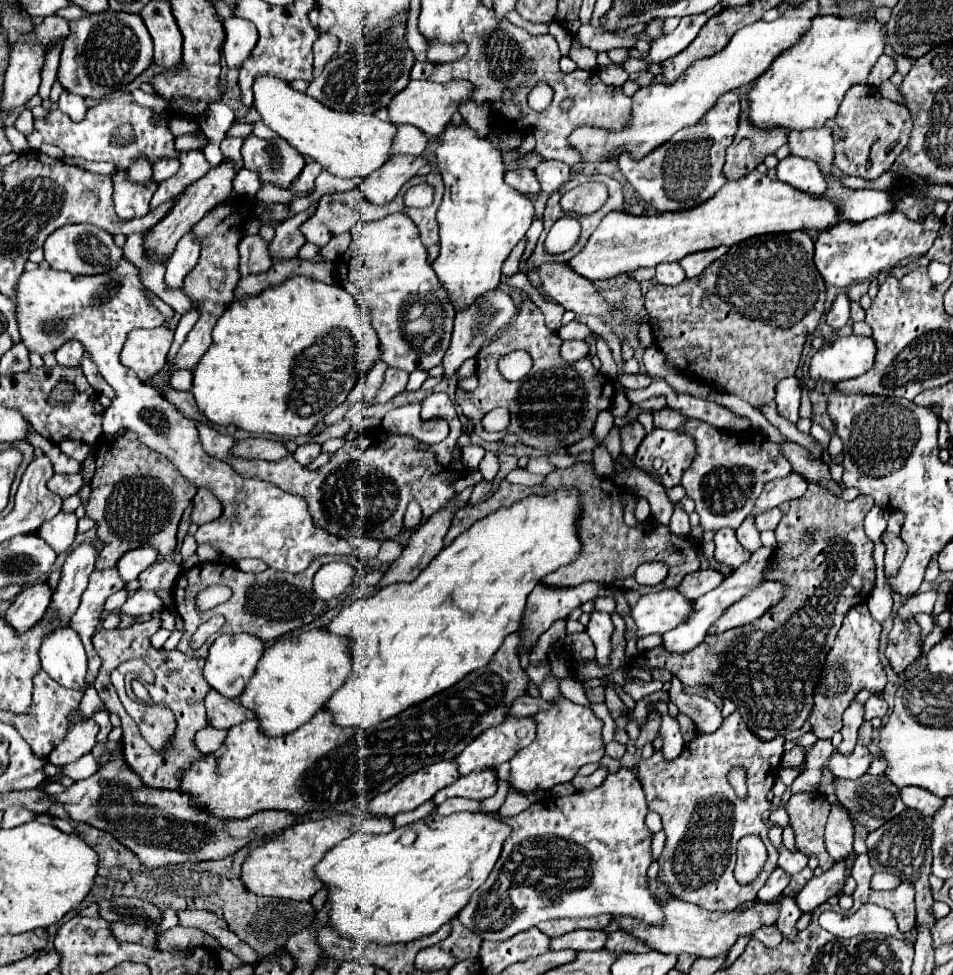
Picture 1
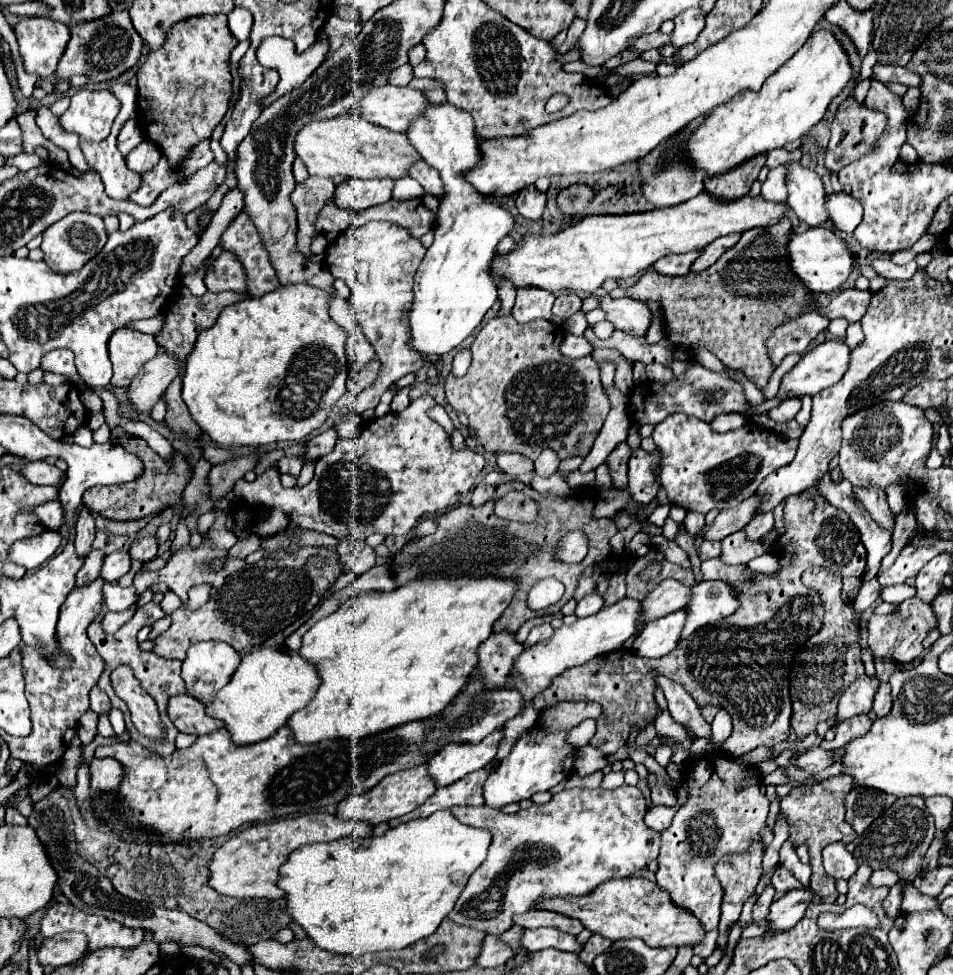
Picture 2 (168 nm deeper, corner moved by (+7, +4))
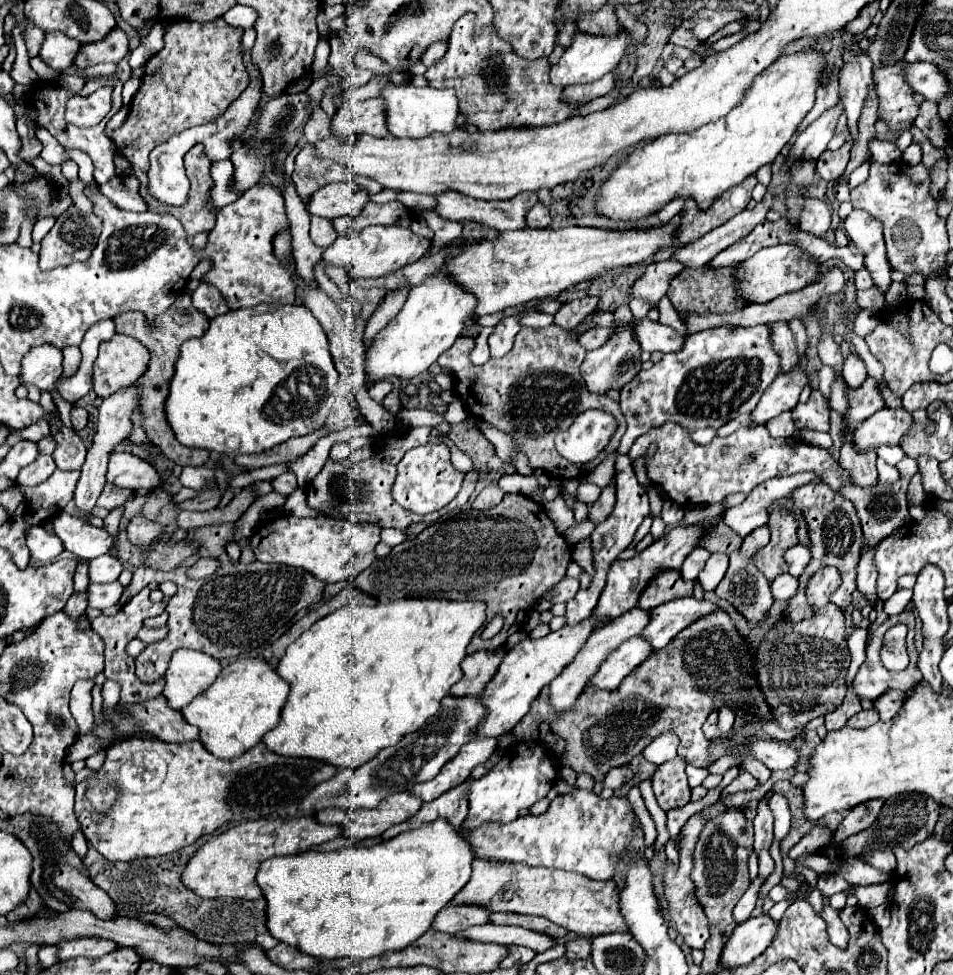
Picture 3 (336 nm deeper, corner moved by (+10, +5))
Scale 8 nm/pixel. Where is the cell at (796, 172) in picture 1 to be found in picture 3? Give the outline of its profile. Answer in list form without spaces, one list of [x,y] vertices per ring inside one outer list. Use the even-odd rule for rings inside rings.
[[[807,198],[805,210],[801,212],[799,228],[807,234],[823,238],[829,230],[829,224],[831,224],[831,210],[827,208],[827,204],[817,198]]]

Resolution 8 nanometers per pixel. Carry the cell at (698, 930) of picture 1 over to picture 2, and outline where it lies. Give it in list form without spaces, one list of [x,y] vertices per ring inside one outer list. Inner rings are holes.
[[[642,877],[612,879],[592,891],[592,895],[584,895],[580,899],[546,899],[540,903],[540,909],[550,909],[574,919],[582,919],[586,929],[604,935],[610,941],[638,937],[652,947],[694,947],[706,937],[704,925],[696,919],[696,915],[674,905],[666,889]]]

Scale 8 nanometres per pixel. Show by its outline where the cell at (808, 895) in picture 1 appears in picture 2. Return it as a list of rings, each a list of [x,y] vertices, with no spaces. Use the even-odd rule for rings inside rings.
[[[800,887],[784,893],[778,901],[774,901],[768,913],[772,931],[792,929],[798,923],[798,919],[804,915],[806,907],[812,903],[812,897],[814,897],[812,887]]]

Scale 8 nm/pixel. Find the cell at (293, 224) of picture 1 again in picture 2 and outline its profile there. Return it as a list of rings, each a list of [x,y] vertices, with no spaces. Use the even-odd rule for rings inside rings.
[[[312,179],[298,183],[292,191],[292,203],[296,207],[298,231],[296,231],[296,249],[304,255],[310,255],[310,239],[314,237],[314,219],[324,203],[334,195],[336,185],[332,179]]]

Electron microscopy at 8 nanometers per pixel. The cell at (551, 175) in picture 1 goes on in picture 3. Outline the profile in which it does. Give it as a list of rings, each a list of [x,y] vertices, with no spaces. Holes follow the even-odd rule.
[[[445,192],[445,194],[439,194],[437,196],[437,214],[441,218],[447,218],[447,220],[457,220],[457,222],[463,222],[463,220],[471,220],[471,222],[477,222],[477,224],[483,224],[483,226],[489,226],[497,232],[507,232],[507,230],[523,230],[527,226],[525,222],[525,216],[527,212],[537,204],[537,192],[525,192],[525,194],[519,194],[517,198],[509,200],[509,202],[501,202],[501,200],[493,200],[493,202],[485,202],[485,200],[477,200],[477,198],[469,198],[465,194],[459,194],[459,192]]]

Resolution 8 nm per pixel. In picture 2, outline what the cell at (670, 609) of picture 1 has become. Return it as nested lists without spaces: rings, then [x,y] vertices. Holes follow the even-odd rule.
[[[624,597],[618,603],[608,605],[606,609],[600,609],[592,617],[578,619],[574,625],[562,625],[560,629],[554,631],[550,641],[544,641],[544,643],[538,643],[538,645],[530,647],[530,649],[524,649],[524,653],[516,659],[514,669],[510,673],[514,677],[518,677],[516,679],[516,689],[522,693],[524,703],[532,701],[534,695],[538,695],[540,691],[544,691],[548,687],[550,679],[554,679],[556,675],[560,675],[568,667],[584,665],[598,655],[622,649],[624,641],[630,639],[634,635],[634,631],[638,631],[642,621],[644,621],[642,601]]]

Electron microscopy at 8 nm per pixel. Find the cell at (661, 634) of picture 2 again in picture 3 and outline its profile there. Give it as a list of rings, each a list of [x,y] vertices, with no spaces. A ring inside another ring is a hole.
[[[633,636],[633,638],[629,638],[627,642],[623,642],[617,650],[613,650],[605,658],[605,662],[599,666],[599,670],[591,676],[591,680],[587,684],[593,686],[593,688],[597,688],[597,690],[613,690],[649,654],[651,654],[649,642],[645,642],[643,638]]]

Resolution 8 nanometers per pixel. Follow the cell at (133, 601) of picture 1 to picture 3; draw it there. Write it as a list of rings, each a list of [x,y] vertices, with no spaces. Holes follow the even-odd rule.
[[[119,582],[113,584],[89,584],[87,586],[87,596],[89,596],[89,606],[103,610],[109,606],[115,606],[123,594],[123,586]]]

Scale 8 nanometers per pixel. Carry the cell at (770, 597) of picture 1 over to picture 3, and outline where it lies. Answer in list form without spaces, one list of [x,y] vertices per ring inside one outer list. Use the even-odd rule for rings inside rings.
[[[677,598],[673,602],[667,602],[665,606],[657,606],[649,610],[649,624],[639,632],[641,638],[645,638],[651,648],[661,650],[665,648],[685,626],[699,620],[699,616],[709,614],[715,610],[715,604],[709,600],[697,600],[697,598]]]

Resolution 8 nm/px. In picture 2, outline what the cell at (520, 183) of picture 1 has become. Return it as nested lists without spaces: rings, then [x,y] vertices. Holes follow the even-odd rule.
[[[534,185],[524,187],[524,189],[518,193],[516,207],[518,207],[520,215],[526,217],[526,219],[530,219],[530,221],[538,221],[538,219],[542,217],[544,205],[546,205],[546,195],[540,193]]]

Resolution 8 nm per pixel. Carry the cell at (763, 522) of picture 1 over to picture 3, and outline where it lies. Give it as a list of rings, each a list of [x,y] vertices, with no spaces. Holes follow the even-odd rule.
[[[761,526],[761,528],[757,528],[753,534],[749,534],[749,538],[745,538],[743,546],[741,546],[737,552],[729,554],[729,558],[731,558],[731,560],[729,560],[729,570],[727,570],[725,578],[721,580],[721,584],[719,584],[717,590],[715,590],[715,594],[717,594],[719,598],[725,598],[727,602],[731,602],[731,604],[735,606],[735,610],[737,610],[739,614],[743,614],[743,616],[747,618],[747,622],[753,624],[753,626],[765,622],[765,616],[767,616],[769,608],[771,608],[773,602],[775,602],[767,578],[755,568],[755,564],[753,564],[753,560],[751,560],[763,546],[767,546],[767,542],[769,542],[769,530],[767,530],[767,526]]]

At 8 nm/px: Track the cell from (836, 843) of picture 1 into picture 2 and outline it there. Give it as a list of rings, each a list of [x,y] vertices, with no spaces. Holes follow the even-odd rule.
[[[844,843],[826,845],[822,851],[822,859],[824,859],[826,873],[834,879],[848,879],[850,875],[854,875],[856,867],[858,867],[856,859],[850,855],[850,851],[846,849]]]

